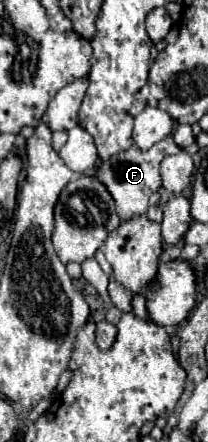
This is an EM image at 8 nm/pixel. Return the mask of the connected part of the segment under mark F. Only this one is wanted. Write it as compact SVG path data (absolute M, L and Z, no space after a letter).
M164 138L162 142L154 144L150 150L138 150L138 148L128 148L122 154L110 156L106 160L100 160L100 164L96 166L96 172L92 176L98 178L98 182L102 182L106 186L106 190L110 192L114 204L116 204L116 214L120 220L128 220L140 214L146 214L148 210L148 198L152 192L160 190L160 174L158 174L158 164L164 156L168 154L176 154L178 148L172 142L172 138Z

